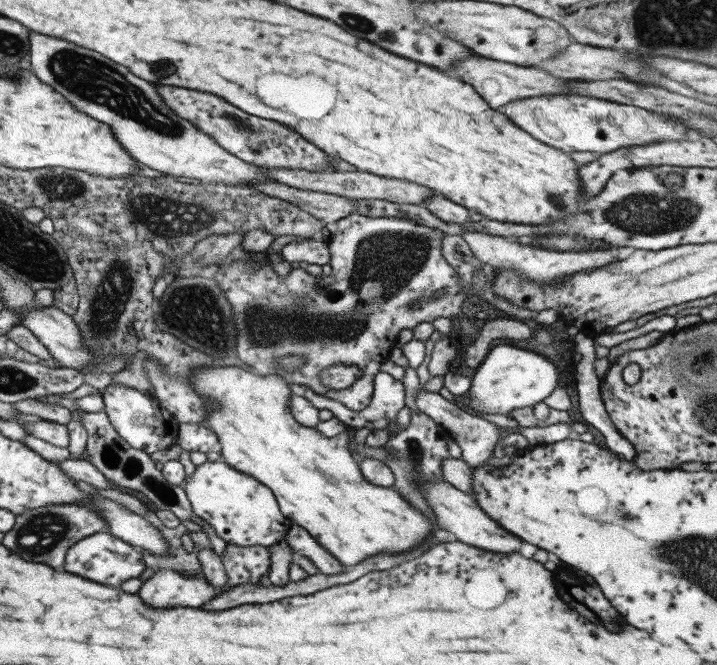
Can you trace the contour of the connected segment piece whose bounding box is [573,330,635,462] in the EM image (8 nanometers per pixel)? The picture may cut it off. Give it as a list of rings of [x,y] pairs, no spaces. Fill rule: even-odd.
[[[579,330],[579,334],[575,334],[575,352],[577,354],[581,354],[581,360],[579,360],[579,364],[575,364],[575,374],[573,374],[573,382],[575,382],[575,390],[577,390],[577,398],[579,398],[579,414],[583,416],[583,420],[585,420],[585,424],[587,426],[593,426],[597,432],[601,432],[603,436],[605,436],[605,446],[607,446],[607,450],[611,450],[611,454],[615,454],[615,456],[619,456],[621,460],[627,460],[627,462],[631,462],[633,458],[635,458],[635,448],[633,448],[633,444],[627,440],[627,438],[623,438],[621,434],[619,434],[619,430],[613,426],[613,422],[609,420],[609,416],[607,416],[607,412],[605,412],[605,406],[603,406],[603,400],[601,400],[601,380],[595,376],[595,372],[593,372],[593,360],[595,360],[595,350],[593,350],[593,338],[589,338],[589,336],[585,336],[581,330]]]

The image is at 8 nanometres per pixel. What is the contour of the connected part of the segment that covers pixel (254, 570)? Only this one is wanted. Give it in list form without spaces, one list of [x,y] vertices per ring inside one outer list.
[[[227,544],[225,552],[221,554],[221,564],[223,572],[227,576],[225,590],[231,590],[235,586],[245,586],[245,584],[259,584],[263,576],[269,576],[271,568],[271,558],[267,554],[267,548],[257,548],[257,546],[233,546]]]

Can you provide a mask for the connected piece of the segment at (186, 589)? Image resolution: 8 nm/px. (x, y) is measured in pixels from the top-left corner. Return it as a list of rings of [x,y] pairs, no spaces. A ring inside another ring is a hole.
[[[157,570],[151,580],[145,580],[139,588],[139,598],[151,608],[199,608],[219,596],[217,588],[205,582],[205,578],[187,578],[173,570]]]

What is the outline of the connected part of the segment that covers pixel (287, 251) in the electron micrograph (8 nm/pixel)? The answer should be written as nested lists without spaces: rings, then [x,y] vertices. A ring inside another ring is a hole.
[[[311,238],[303,244],[303,242],[291,242],[287,246],[283,246],[279,250],[279,258],[287,260],[289,264],[299,264],[299,262],[307,262],[307,264],[329,264],[331,262],[331,254],[327,250],[325,242],[313,242]]]

